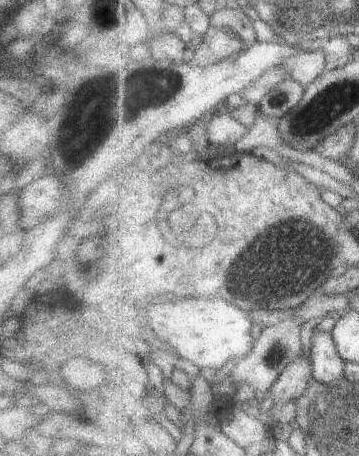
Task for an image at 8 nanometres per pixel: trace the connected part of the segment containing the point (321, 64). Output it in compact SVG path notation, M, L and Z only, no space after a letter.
M322 51L306 52L295 54L287 58L280 68L287 70L291 78L300 81L305 87L310 86L319 76L327 72L327 54Z

